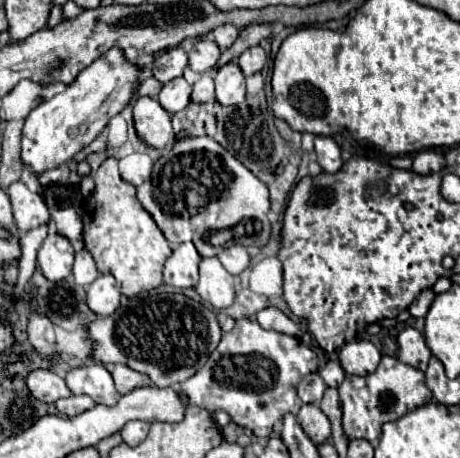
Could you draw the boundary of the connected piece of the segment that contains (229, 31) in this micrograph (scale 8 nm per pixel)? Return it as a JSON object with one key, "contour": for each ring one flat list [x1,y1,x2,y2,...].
{"contour":[[220,25,220,27,216,27,216,29,212,31,212,37,214,37,214,41,218,43,218,47,220,47,222,51,226,51,226,49,236,41,238,33,240,33,240,29,234,27,234,25]]}

